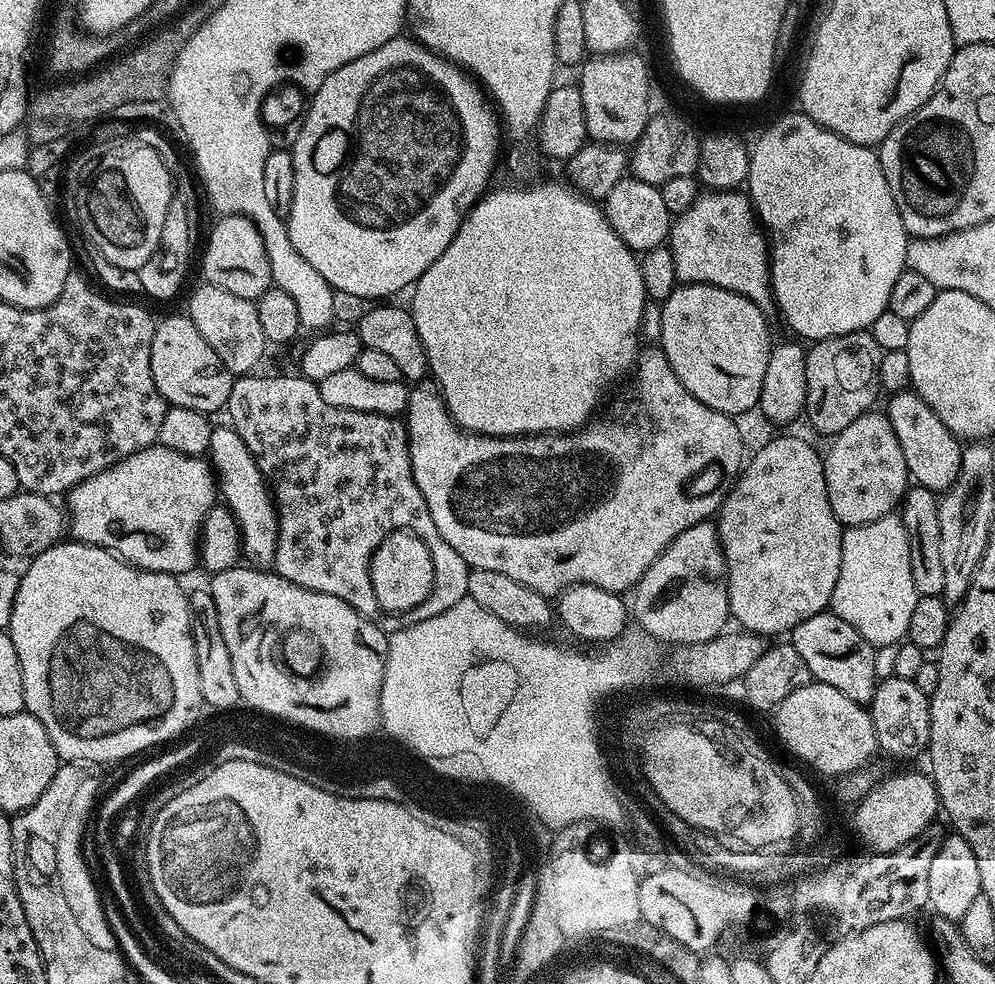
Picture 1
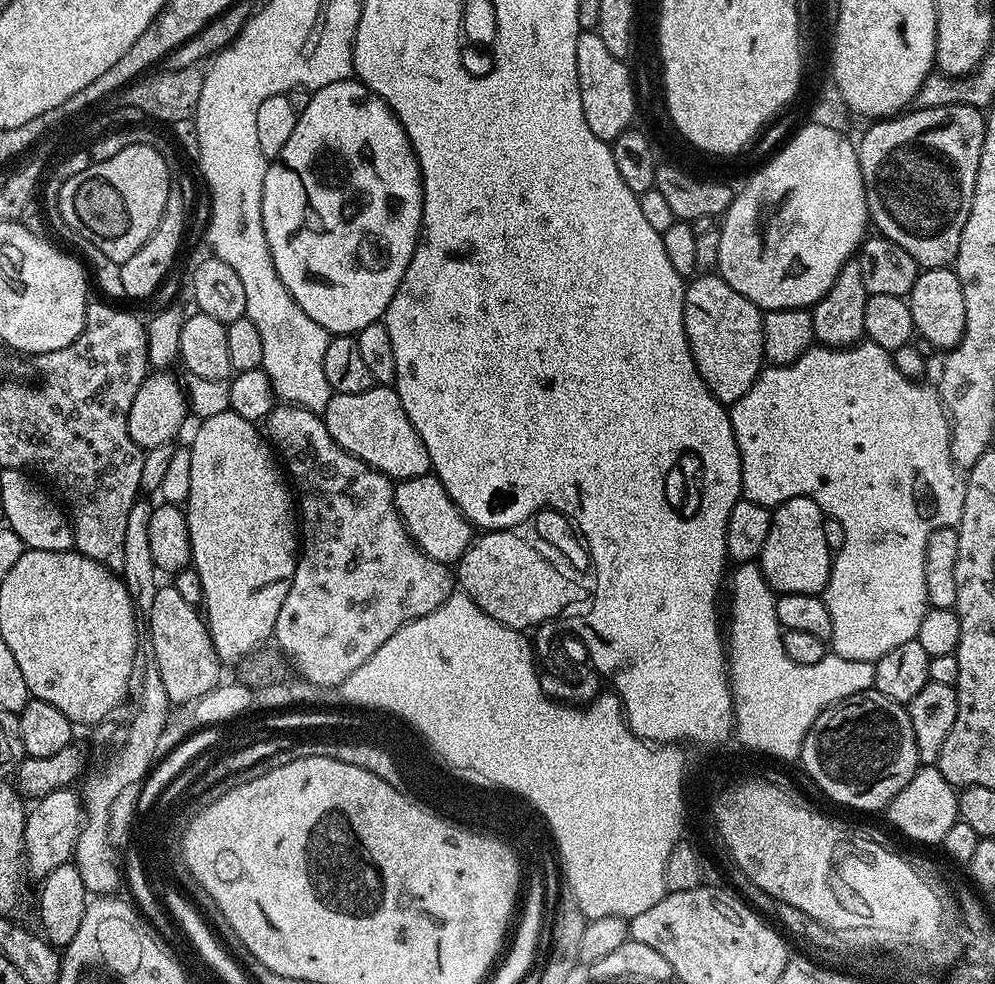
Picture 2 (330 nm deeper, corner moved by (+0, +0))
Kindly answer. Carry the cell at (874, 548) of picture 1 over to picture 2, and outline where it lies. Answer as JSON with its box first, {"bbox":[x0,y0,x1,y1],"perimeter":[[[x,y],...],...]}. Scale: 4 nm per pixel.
{"bbox":[730,342,965,662],"perimeter":[[[861,342],[851,348],[825,348],[813,346],[802,354],[793,364],[768,366],[757,376],[756,381],[731,405],[730,415],[734,426],[734,438],[738,442],[738,454],[742,462],[743,499],[758,502],[769,510],[777,504],[786,502],[792,496],[808,496],[824,511],[825,517],[837,520],[845,530],[845,541],[832,561],[832,573],[822,593],[826,610],[830,610],[832,638],[830,648],[835,655],[854,662],[875,662],[882,659],[894,646],[916,639],[918,626],[928,613],[929,603],[926,598],[926,538],[934,530],[956,528],[962,518],[964,505],[965,477],[961,469],[952,461],[952,426],[940,401],[940,393],[935,387],[920,384],[919,379],[902,374],[892,360],[892,353],[882,346],[871,342]]]}

